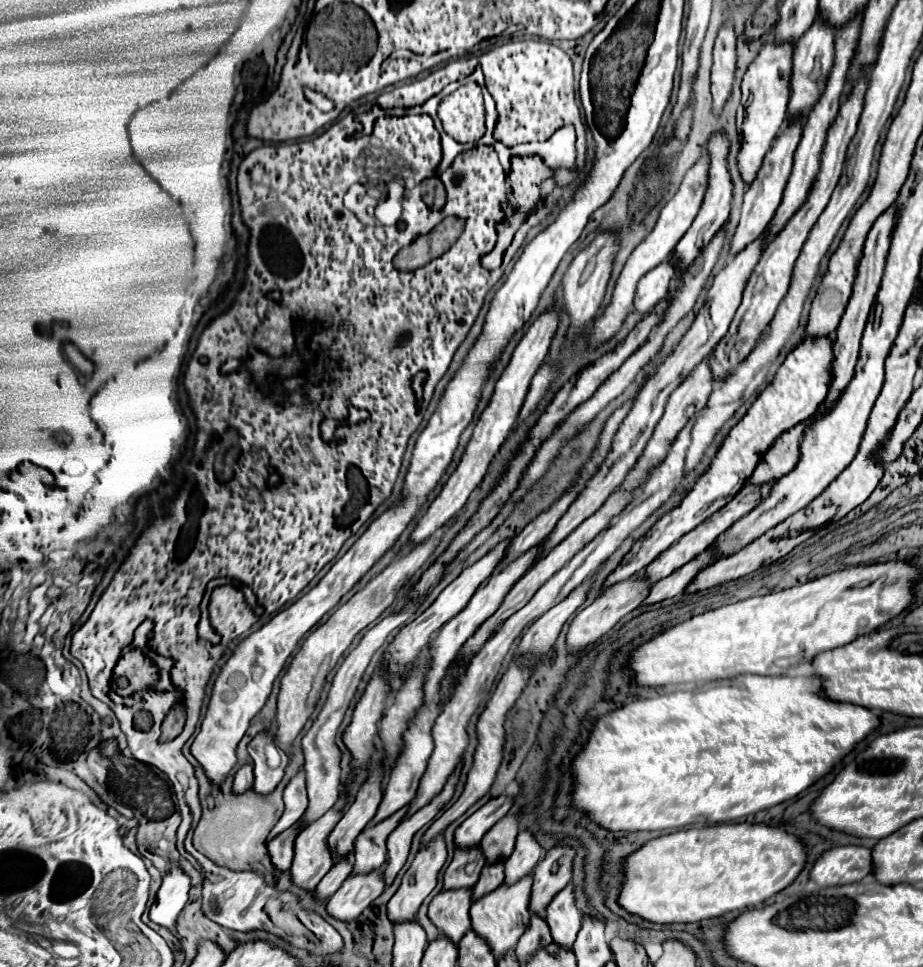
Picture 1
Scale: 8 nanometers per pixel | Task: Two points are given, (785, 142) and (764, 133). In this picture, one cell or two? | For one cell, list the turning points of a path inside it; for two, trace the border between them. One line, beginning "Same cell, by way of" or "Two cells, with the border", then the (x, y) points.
Two cells, with the border (747, 186), (750, 186), (752, 181), (755, 180), (773, 140), (781, 132), (788, 119)

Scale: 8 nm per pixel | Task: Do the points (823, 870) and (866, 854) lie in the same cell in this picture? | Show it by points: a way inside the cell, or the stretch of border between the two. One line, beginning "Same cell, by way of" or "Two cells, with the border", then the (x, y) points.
Same cell, by way of (832, 863), (838, 870)

